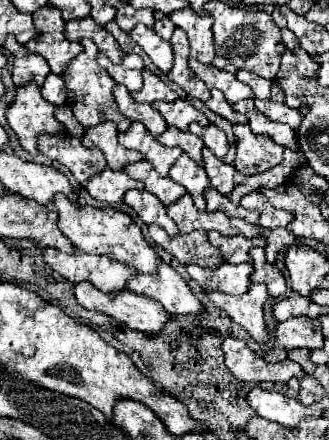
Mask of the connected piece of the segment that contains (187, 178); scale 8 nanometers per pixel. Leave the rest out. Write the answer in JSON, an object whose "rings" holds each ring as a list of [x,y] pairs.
{"rings":[[[183,153],[183,155],[173,163],[173,167],[171,167],[171,171],[169,171],[169,177],[171,177],[173,181],[181,183],[181,185],[187,189],[187,193],[193,197],[195,207],[197,207],[199,211],[205,211],[203,191],[205,191],[205,187],[209,185],[209,179],[207,179],[207,173],[205,173],[205,169],[203,169],[201,165],[197,165],[193,159],[189,159],[189,155]]]}

